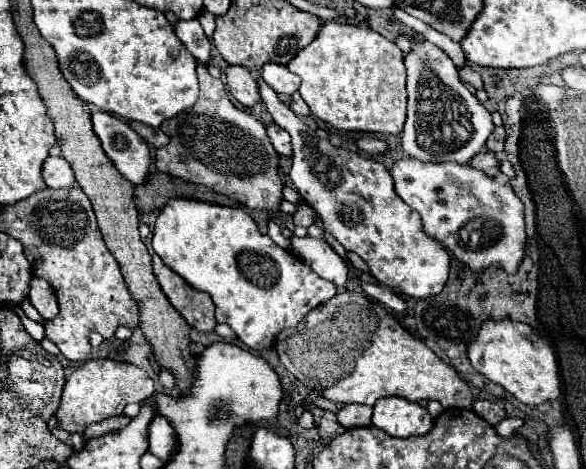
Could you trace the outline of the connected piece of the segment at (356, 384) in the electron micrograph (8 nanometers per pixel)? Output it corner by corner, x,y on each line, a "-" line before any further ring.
343,292
335,294
331,300
323,302
315,310
311,310
303,324
285,330
285,334
277,336
277,354
283,366
301,380
307,388
321,392
327,400
337,404
367,404
373,406
379,398
385,396
401,396
413,402
421,400
437,400
443,408
471,408
473,394
469,384
457,374
457,370
443,362
425,342
405,330
399,320
385,310
379,302
367,298
361,292

